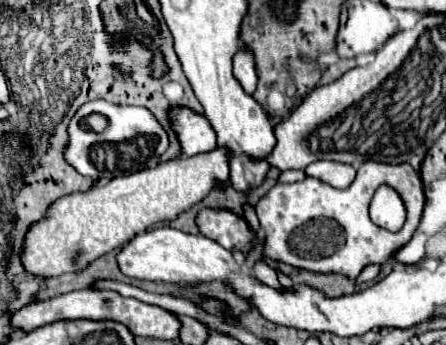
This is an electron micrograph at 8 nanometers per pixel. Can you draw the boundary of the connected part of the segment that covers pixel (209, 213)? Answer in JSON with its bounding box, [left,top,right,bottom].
[197,209,257,251]

